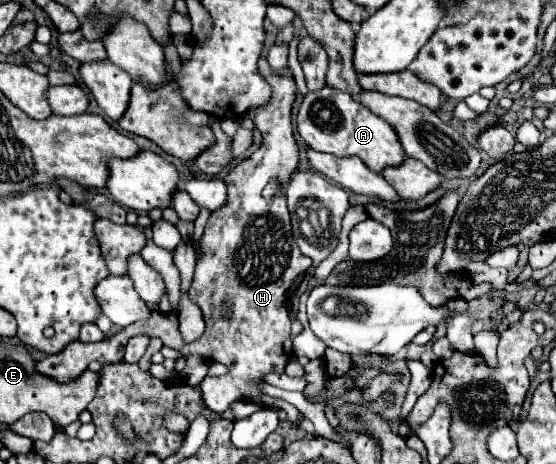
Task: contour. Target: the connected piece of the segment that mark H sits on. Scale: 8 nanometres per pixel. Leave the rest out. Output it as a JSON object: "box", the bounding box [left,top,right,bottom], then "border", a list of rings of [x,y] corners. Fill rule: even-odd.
{"box":[37,58,313,412],"border":[[[259,58],[259,70],[263,78],[273,86],[273,98],[271,104],[259,110],[251,110],[247,112],[247,116],[263,134],[263,144],[253,152],[251,158],[243,160],[227,174],[225,184],[229,200],[227,206],[213,212],[205,224],[201,238],[203,256],[197,260],[193,284],[189,290],[191,300],[197,302],[203,310],[207,324],[205,334],[199,340],[185,344],[179,332],[177,314],[163,316],[157,310],[151,310],[151,316],[147,320],[135,322],[107,340],[95,344],[73,342],[63,352],[43,358],[41,362],[37,362],[39,374],[51,376],[57,382],[71,382],[71,378],[83,374],[93,360],[101,364],[115,364],[123,360],[127,340],[131,336],[147,334],[149,338],[161,338],[165,346],[181,350],[183,354],[199,354],[229,368],[223,378],[201,384],[205,406],[213,412],[223,412],[235,400],[257,400],[261,376],[285,370],[293,355],[287,292],[291,290],[293,282],[309,266],[313,266],[313,260],[303,256],[299,246],[295,246],[283,190],[299,168],[299,146],[291,122],[291,110],[297,96],[295,78],[289,68],[281,72],[271,70],[265,58]],[[271,180],[279,182],[279,194],[267,200],[261,192]],[[223,304],[233,312],[231,322],[223,320],[221,316]]]}

